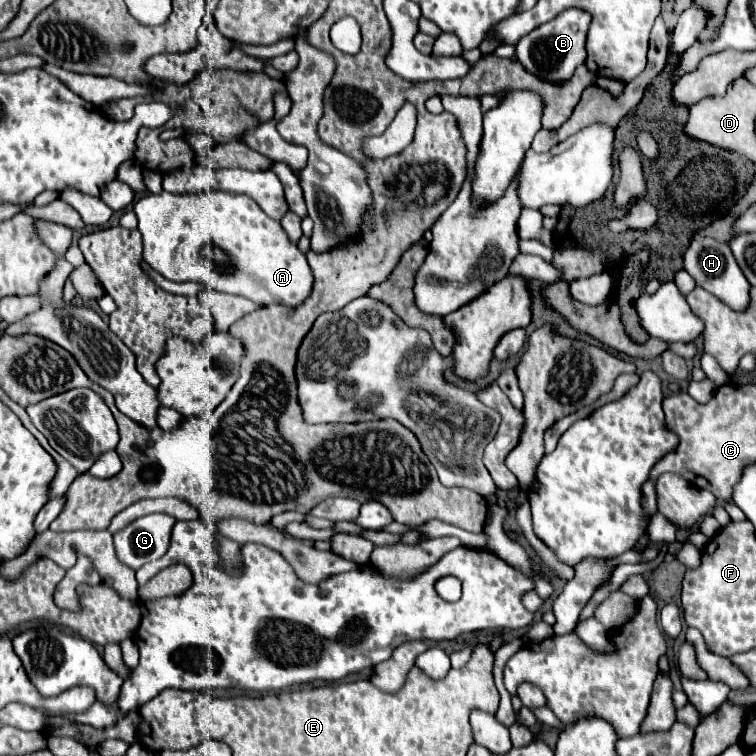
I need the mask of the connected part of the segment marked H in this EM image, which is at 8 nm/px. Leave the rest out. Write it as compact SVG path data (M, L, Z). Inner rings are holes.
M696 233L692 237L692 243L684 255L684 269L696 279L696 283L700 287L704 287L706 291L710 291L712 295L716 295L722 303L726 303L728 307L732 307L734 311L746 311L750 305L750 283L744 277L742 269L738 267L730 245L726 243L716 243L714 239L704 239L700 233Z

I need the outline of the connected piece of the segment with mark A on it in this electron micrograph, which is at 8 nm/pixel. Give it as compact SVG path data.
M162 191L158 195L144 195L134 205L138 217L138 229L144 237L144 261L150 263L158 273L172 281L198 281L222 293L246 297L258 305L302 305L314 283L312 269L306 255L296 243L288 239L280 221L270 219L254 199L248 195L234 195L222 191L202 191L194 195L174 195Z

